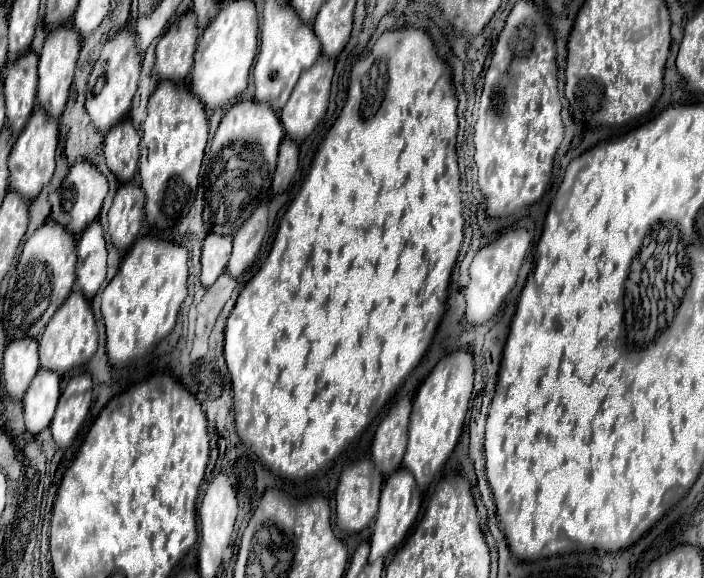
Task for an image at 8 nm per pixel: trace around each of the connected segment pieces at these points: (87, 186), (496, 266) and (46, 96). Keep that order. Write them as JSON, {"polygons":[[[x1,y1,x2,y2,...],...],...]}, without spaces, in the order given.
{"polygons":[[[76,162,68,176,62,182,62,188,56,190,54,196,50,196,50,204,52,204,52,220,62,224,68,232,72,234,80,234,88,224,92,224,102,208,104,196,108,192,108,180,104,174,100,174,90,162]],[[516,228,510,230,506,234,502,234,498,240,494,240,492,244,488,244,486,248,482,248,472,264,470,264,470,284,464,290,464,300,466,300,466,312,464,318,468,324,484,324,488,322,502,306,504,298,508,296,508,292,516,286,516,278,518,278,518,270,526,258,530,246,530,234,526,228]],[[64,24,56,30,52,30,44,42,42,54,40,54,40,64,38,64,38,106,44,108,52,118,60,118,66,102,68,102,68,94,70,94,70,84,74,78,74,70,76,70,76,60,78,60,78,52,80,52,80,34,70,26]]]}

